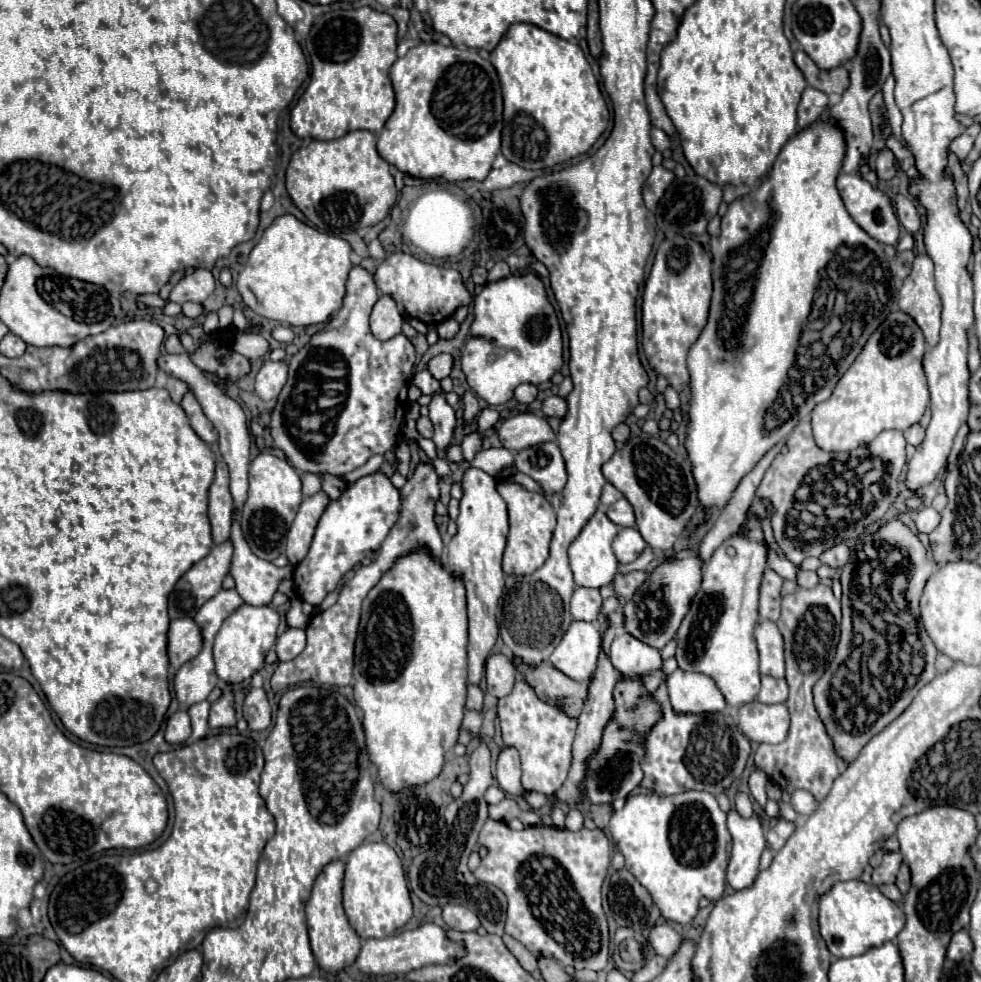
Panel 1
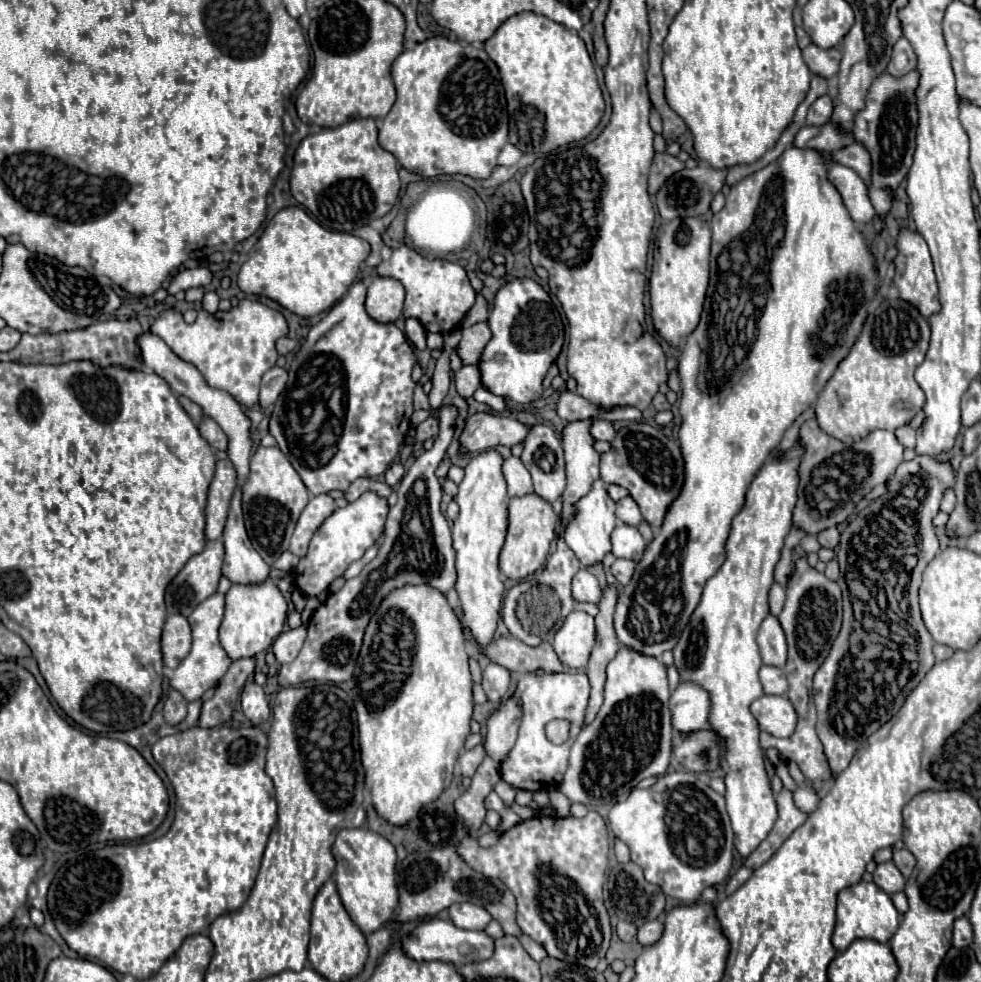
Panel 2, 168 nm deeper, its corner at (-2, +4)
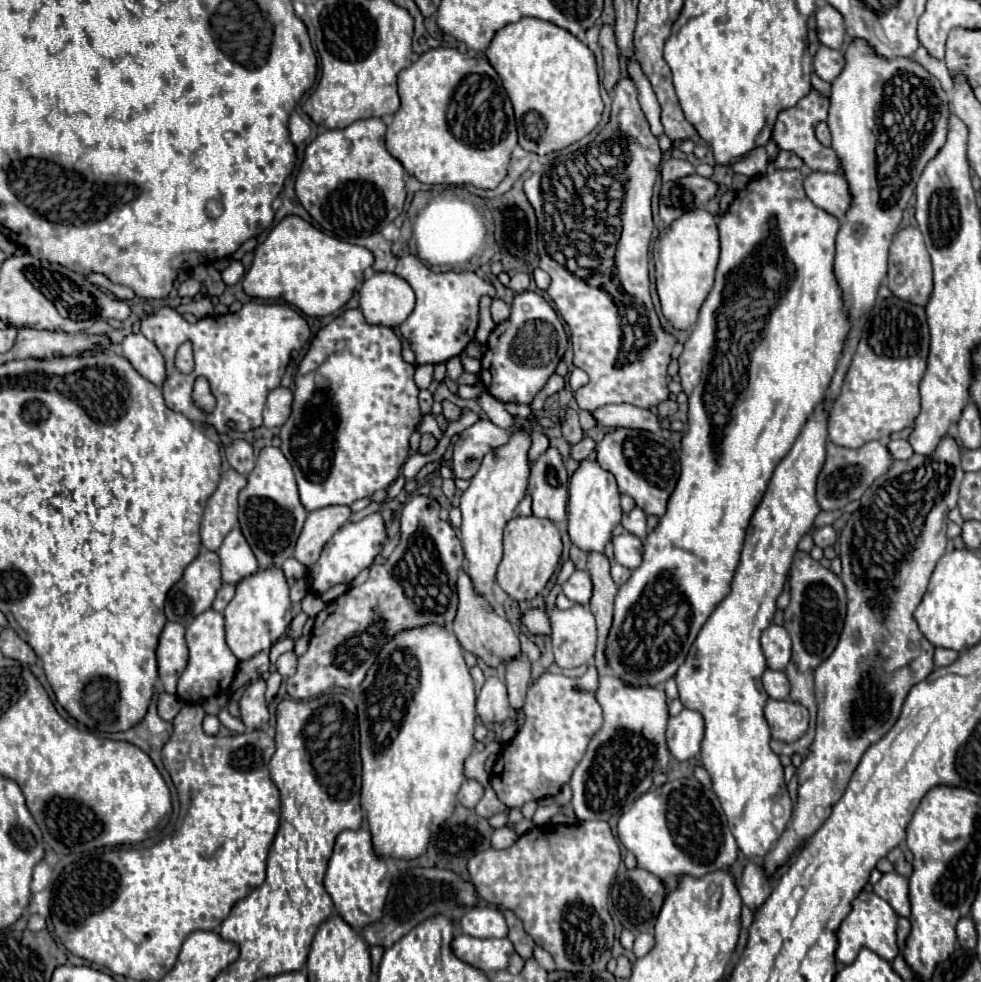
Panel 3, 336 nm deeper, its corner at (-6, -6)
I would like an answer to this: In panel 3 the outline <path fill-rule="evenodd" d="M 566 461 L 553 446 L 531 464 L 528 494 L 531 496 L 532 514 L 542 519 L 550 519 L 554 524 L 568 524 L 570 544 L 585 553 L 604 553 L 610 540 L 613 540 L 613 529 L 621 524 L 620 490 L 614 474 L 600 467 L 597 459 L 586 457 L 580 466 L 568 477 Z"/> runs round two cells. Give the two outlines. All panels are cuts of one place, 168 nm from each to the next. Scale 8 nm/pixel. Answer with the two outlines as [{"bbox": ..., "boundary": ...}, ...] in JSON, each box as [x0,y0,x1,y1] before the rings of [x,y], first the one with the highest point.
[{"bbox":[528,446,569,525],"boundary":[[[553,446],[531,464],[531,475],[529,479],[528,494],[531,496],[532,514],[542,519],[550,519],[554,524],[560,525],[567,520],[567,502],[569,477],[567,474],[566,461],[562,459],[561,453]]]},{"bbox":[565,457,623,554],"boundary":[[[586,457],[569,477],[568,496],[565,525],[568,524],[568,533],[572,539],[569,543],[587,554],[604,553],[608,542],[613,540],[613,529],[621,524],[623,515],[621,493],[614,474],[602,469],[594,457]]]}]

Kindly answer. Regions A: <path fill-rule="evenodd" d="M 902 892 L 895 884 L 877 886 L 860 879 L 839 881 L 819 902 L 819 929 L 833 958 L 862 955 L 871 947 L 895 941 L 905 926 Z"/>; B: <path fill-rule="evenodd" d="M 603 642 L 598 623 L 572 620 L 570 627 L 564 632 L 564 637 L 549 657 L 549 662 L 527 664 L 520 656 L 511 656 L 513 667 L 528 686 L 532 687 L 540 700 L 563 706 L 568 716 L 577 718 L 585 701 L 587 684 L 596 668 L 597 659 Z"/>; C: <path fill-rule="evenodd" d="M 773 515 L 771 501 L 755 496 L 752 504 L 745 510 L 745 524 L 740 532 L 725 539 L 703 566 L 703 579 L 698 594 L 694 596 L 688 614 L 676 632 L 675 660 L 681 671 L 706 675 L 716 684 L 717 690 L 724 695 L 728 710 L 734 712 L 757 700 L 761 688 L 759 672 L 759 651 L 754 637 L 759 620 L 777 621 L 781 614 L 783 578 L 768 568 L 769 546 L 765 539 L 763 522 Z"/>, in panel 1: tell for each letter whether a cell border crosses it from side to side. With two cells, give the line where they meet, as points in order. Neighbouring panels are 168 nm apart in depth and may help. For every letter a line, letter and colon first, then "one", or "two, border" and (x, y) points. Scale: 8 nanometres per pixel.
A: two, border (879, 886), (878, 888), (883, 894), (900, 906)
B: two, border (549, 662), (571, 678), (586, 684)
C: two, border (767, 567), (762, 575), (759, 586), (758, 614), (760, 619)

